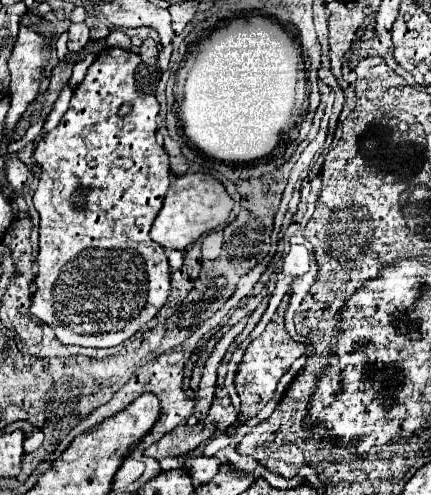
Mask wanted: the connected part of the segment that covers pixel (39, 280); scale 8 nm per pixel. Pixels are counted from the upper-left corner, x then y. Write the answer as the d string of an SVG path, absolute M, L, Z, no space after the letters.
M105 48L99 58L89 66L89 72L85 76L85 80L73 90L73 98L71 98L71 108L67 110L67 114L63 116L61 124L47 132L35 146L35 160L41 166L41 176L39 176L39 186L33 194L33 204L41 216L41 228L39 228L39 258L37 258L37 276L35 276L35 294L33 294L33 304L31 304L31 312L35 318L39 318L41 322L49 324L57 338L63 344L77 344L77 346L89 346L89 348L111 348L121 344L121 340L111 340L107 344L107 336L117 336L117 332L121 332L121 326L117 330L117 318L125 318L125 316L147 316L153 318L155 316L155 306L153 304L165 304L169 290L157 292L161 288L169 288L169 264L167 264L167 256L163 252L163 248L159 244L155 244L149 236L151 224L155 220L155 216L161 210L165 192L169 188L169 156L165 152L163 146L159 146L155 142L155 132L157 132L157 114L159 114L159 102L155 96L151 94L141 94L135 88L135 68L139 66L141 58L137 54L131 54L127 50L121 48Z

